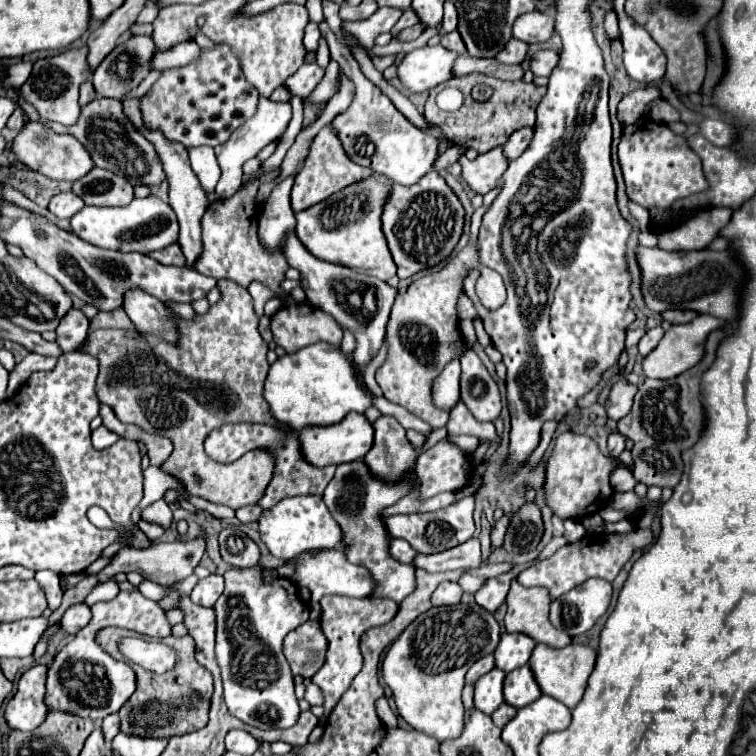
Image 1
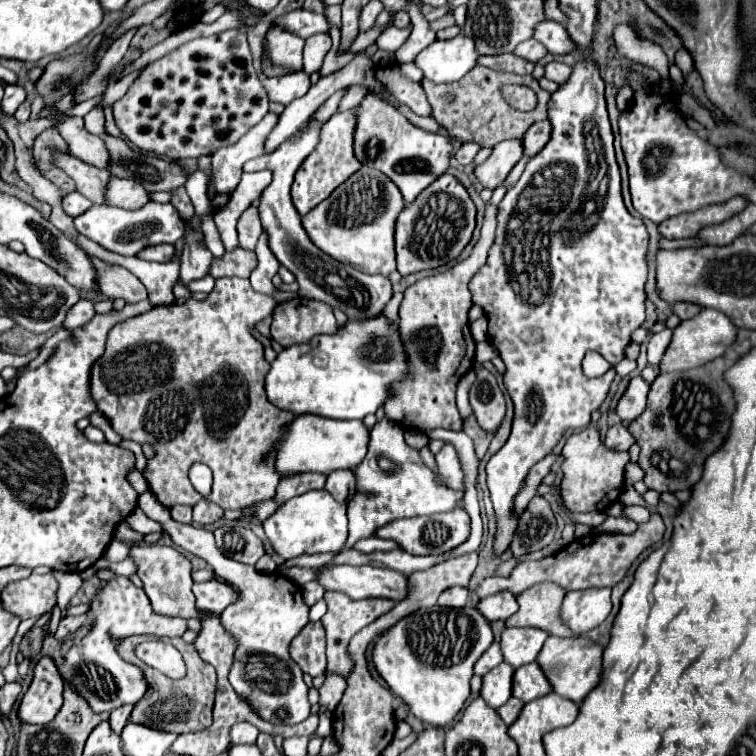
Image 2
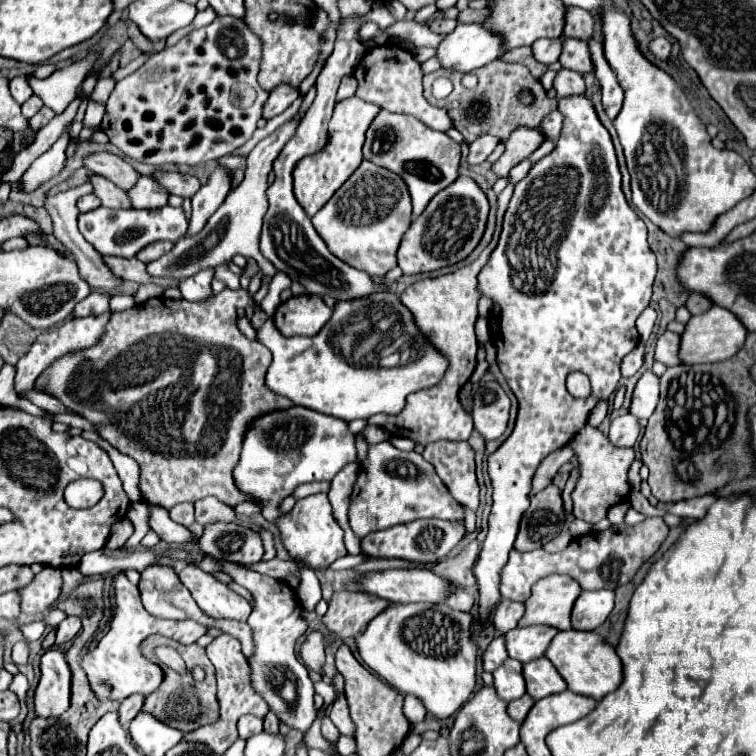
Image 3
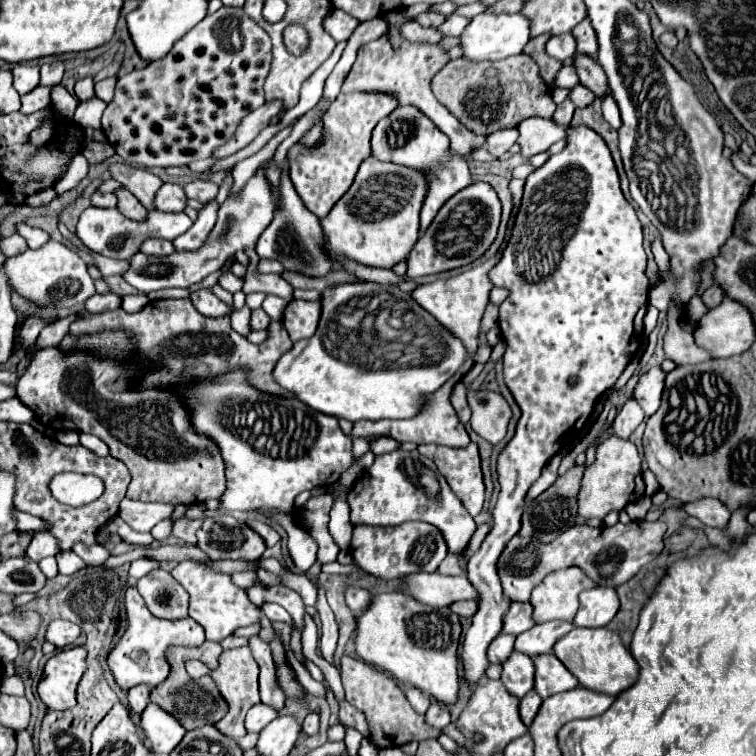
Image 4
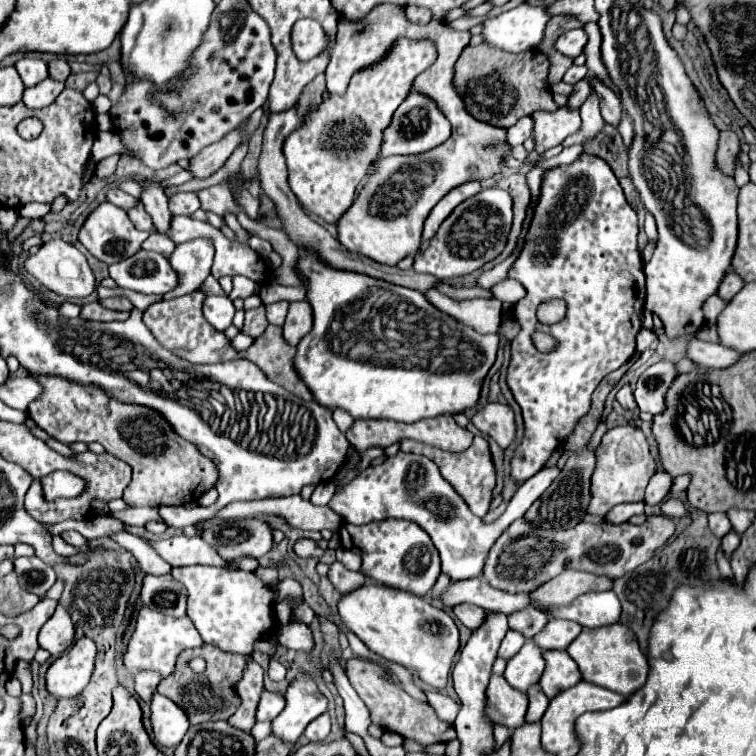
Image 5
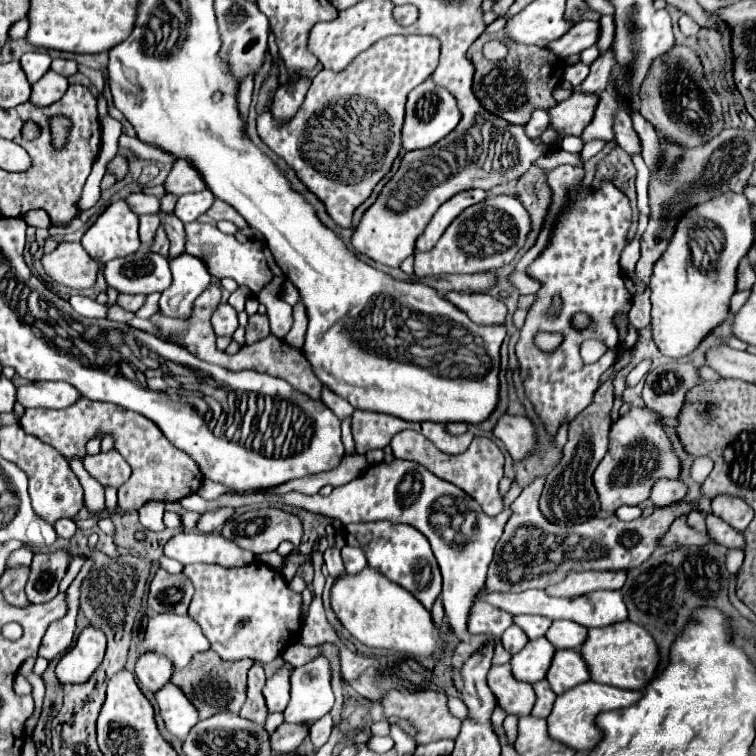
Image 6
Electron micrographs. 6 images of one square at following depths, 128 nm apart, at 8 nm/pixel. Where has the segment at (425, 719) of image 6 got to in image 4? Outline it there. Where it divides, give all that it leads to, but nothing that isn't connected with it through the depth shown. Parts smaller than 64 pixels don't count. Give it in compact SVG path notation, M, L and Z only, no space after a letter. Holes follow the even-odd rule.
M342 656L340 672L342 672L344 690L346 690L346 700L366 716L366 722L370 728L370 742L376 748L380 748L380 750L394 748L394 746L402 746L412 740L420 742L424 738L436 738L440 734L440 730L430 728L424 722L424 716L416 714L410 708L402 688L386 672L380 672L378 668L372 668L368 664L364 664L362 660L356 660L350 656Z

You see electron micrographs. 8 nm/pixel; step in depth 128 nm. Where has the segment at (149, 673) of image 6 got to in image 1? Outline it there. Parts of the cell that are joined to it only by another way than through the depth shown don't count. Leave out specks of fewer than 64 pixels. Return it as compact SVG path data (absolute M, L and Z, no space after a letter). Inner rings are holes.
M110 714L104 718L102 722L102 732L104 732L104 740L110 742L120 730L120 720L118 720L118 714Z

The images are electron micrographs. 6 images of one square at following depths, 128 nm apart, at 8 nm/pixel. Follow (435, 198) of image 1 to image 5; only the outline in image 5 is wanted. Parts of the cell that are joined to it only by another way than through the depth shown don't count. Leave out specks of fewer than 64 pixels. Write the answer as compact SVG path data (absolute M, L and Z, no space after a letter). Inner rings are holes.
M498 186L482 188L478 194L464 200L450 212L450 216L440 224L436 236L432 236L432 240L420 244L414 256L414 270L438 278L470 274L482 268L486 262L490 262L504 250L510 224L512 224L512 200L508 192L504 192Z

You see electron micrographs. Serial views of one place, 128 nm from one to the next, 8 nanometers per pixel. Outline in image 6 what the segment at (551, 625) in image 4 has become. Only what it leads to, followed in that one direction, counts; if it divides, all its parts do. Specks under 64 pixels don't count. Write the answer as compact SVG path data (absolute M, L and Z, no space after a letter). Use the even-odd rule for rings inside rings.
M560 620L550 626L550 630L546 632L546 638L552 642L554 648L574 648L576 650L586 640L586 634L588 634L588 628L576 622L570 622L570 620Z

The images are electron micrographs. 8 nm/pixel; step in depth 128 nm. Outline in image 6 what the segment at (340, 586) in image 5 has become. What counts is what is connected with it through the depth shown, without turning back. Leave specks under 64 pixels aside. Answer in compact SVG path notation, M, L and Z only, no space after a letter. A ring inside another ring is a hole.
M328 548L324 552L324 562L326 562L326 568L328 568L328 574L336 580L340 578L346 570L344 570L344 564L342 564L342 558L340 558L340 550L336 548Z

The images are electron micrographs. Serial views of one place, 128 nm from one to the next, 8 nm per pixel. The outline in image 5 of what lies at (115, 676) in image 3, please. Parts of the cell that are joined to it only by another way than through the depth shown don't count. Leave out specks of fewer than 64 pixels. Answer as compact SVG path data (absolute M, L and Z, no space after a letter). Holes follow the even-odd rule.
M142 606L138 610L138 618L136 618L136 628L130 636L128 648L122 656L122 662L128 670L140 672L140 670L154 670L158 672L162 678L166 678L168 674L174 672L176 666L176 658L182 650L186 648L198 648L202 642L202 636L198 634L196 626L192 624L192 620L188 616L184 618L170 618L164 614L158 614L156 610Z

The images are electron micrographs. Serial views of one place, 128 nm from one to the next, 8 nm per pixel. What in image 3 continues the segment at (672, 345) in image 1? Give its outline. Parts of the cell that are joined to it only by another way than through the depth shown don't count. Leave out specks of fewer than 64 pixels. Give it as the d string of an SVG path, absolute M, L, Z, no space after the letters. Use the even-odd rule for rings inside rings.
M712 306L704 314L692 316L688 320L688 324L680 336L680 352L678 352L680 362L692 366L692 364L710 364L710 362L726 360L742 348L746 334L748 334L748 330L728 310L724 310L720 306Z

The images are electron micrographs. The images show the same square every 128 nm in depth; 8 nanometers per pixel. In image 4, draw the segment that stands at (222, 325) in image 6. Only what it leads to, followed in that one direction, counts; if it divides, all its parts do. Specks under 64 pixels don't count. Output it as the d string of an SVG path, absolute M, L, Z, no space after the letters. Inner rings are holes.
M200 288L200 290L192 292L190 300L204 316L224 316L224 314L232 312L222 300L218 300L214 296L214 292L210 288Z

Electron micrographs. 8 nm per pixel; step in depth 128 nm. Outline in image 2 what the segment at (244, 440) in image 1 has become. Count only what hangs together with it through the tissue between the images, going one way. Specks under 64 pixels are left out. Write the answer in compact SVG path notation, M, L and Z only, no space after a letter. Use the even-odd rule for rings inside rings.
M312 472L290 474L290 476L280 478L278 488L276 488L276 496L272 500L276 504L284 504L292 496L304 494L308 490L322 490L324 484L326 484L326 474L312 474Z

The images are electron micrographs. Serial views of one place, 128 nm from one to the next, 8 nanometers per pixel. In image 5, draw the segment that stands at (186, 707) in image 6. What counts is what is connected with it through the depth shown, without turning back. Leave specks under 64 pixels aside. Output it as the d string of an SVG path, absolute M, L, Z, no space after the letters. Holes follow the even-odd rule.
M154 694L150 702L150 722L154 738L162 748L176 748L190 728L184 712L166 696Z

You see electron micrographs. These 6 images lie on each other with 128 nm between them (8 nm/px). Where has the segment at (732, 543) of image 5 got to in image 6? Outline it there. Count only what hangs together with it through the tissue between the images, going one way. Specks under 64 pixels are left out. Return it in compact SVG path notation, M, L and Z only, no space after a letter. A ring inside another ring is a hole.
M728 548L728 556L726 556L726 568L728 568L732 574L736 574L736 572L738 572L738 568L740 568L742 560L744 560L744 552L742 552L740 548Z

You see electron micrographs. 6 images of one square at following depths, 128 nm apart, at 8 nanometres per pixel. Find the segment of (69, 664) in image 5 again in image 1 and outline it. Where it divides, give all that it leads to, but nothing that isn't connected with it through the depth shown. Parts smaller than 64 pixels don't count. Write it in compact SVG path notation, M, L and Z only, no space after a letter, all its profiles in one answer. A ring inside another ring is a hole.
M34 666L22 674L18 690L4 710L4 718L12 730L34 730L44 722L44 716L48 714L42 702L44 680L46 666Z

